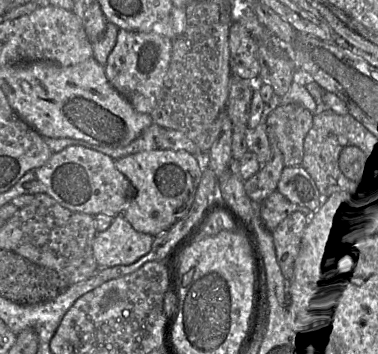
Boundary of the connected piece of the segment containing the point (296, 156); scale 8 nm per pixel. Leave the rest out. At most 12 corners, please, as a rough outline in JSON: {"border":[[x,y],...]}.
{"border":[[297,103],[268,115],[286,167],[301,165],[315,113]]}

